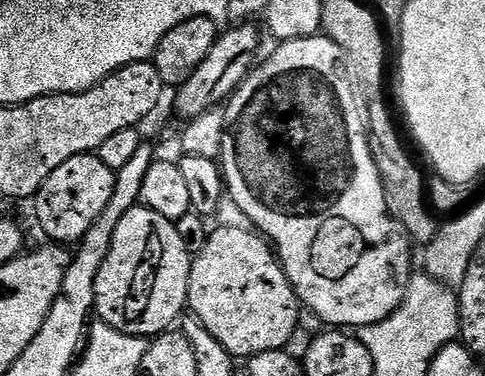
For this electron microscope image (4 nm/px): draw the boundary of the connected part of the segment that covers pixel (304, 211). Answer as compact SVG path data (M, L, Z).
M317 35L285 41L275 47L277 49L261 65L259 62L245 77L223 110L226 124L221 135L218 165L222 170L227 196L232 197L234 203L253 221L255 228L274 246L274 252L284 268L284 274L292 284L292 290L296 292L301 306L307 312L309 309L310 312L317 313L322 320L329 321L332 325L356 325L355 327L376 325L379 321L386 320L404 302L408 282L414 270L412 270L412 253L408 250L410 238L401 229L399 222L388 213L384 183L380 180L380 172L368 146L365 114L358 104L353 86L351 89L347 79L340 74L339 61L342 61L342 54L330 38Z

